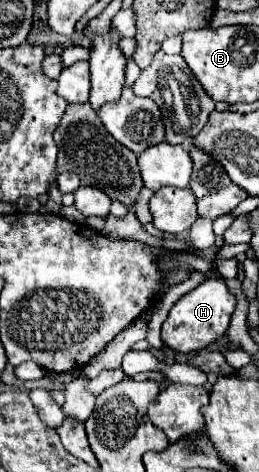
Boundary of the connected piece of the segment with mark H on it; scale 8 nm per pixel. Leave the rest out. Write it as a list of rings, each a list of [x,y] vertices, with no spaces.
[[[209,278],[173,304],[167,320],[163,322],[161,338],[175,352],[187,354],[187,352],[201,350],[201,348],[205,348],[225,336],[229,322],[231,322],[231,316],[235,312],[235,306],[237,306],[237,298],[229,292],[225,280],[223,278]]]

